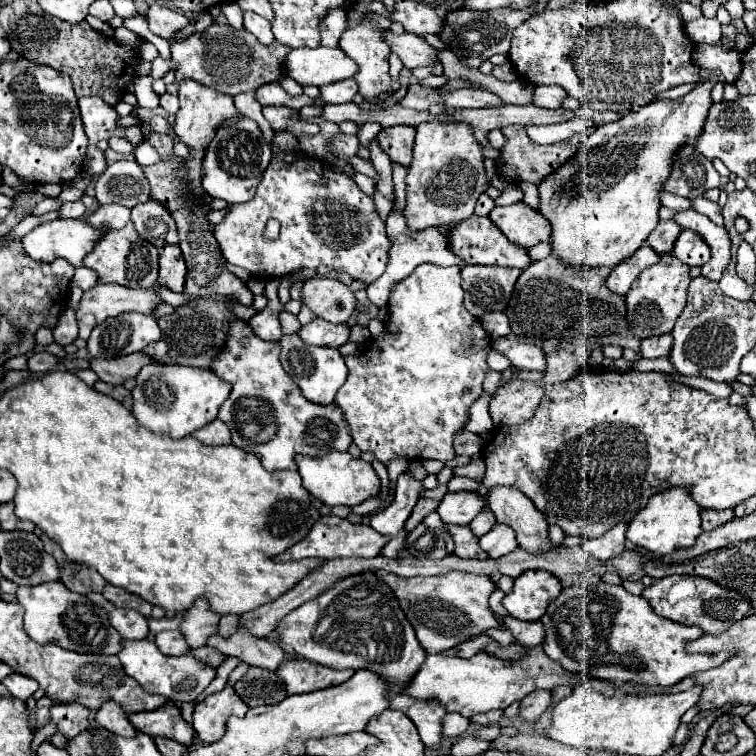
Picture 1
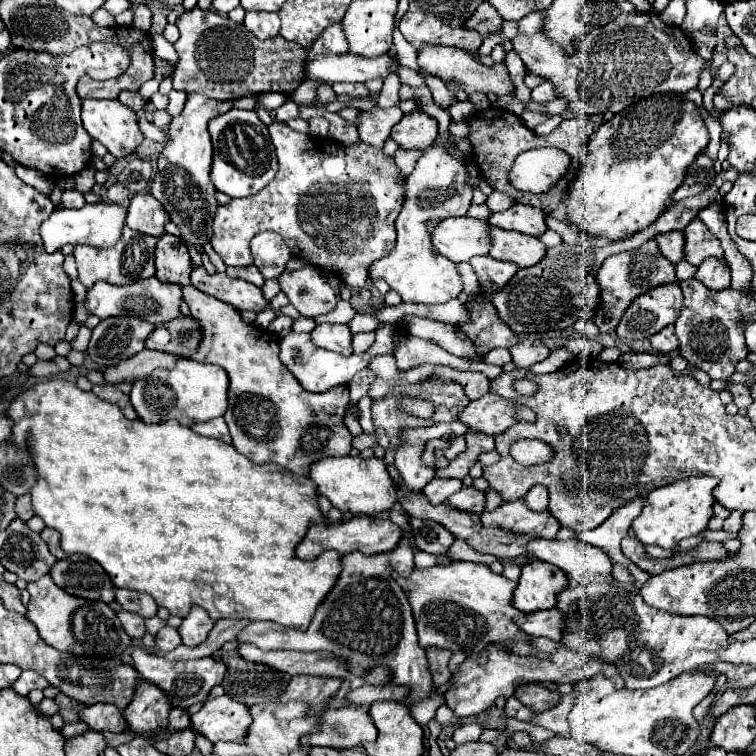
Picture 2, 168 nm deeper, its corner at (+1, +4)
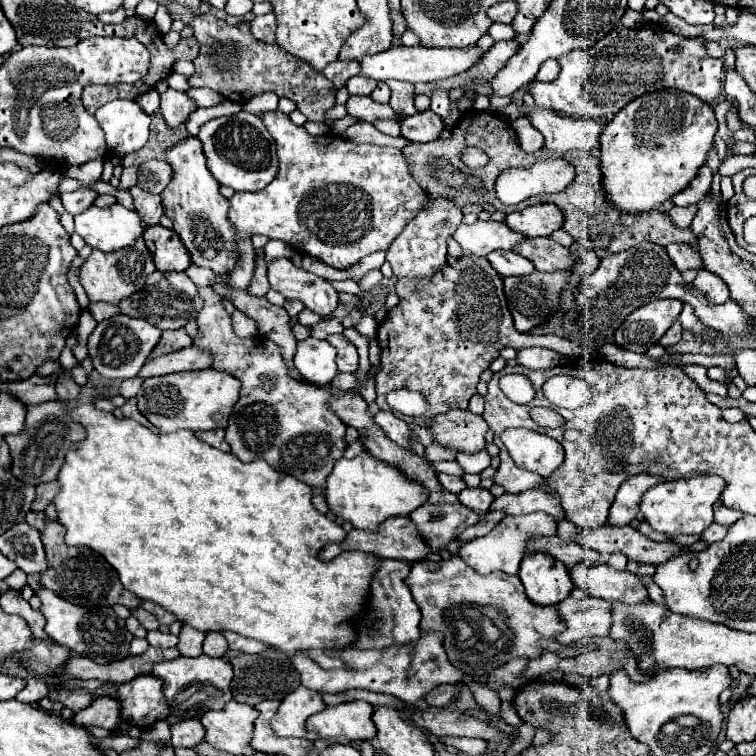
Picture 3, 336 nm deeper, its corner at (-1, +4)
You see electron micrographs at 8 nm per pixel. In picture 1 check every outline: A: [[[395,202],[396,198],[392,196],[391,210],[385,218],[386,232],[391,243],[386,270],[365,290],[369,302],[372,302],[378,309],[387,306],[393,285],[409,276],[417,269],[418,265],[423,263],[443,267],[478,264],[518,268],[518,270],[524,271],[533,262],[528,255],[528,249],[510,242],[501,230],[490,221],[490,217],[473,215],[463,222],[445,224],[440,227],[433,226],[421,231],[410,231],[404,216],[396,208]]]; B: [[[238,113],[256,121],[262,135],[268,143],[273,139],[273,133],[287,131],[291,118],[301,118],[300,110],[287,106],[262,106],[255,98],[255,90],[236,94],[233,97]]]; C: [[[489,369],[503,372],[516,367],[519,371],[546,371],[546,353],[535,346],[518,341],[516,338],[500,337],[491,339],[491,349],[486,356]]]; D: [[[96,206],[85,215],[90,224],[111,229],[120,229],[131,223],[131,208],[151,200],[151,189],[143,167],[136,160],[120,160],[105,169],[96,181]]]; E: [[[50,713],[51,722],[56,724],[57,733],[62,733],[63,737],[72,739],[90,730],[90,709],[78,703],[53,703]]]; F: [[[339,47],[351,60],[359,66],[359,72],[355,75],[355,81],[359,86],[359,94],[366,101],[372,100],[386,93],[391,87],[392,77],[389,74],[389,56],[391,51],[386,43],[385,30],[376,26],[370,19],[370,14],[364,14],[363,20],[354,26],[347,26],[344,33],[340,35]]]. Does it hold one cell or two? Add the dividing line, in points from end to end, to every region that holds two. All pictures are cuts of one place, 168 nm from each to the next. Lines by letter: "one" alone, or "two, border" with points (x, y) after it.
A: two, border (452, 224), (448, 234), (449, 245), (462, 260), (463, 264)
B: two, border (262, 106), (261, 113), (273, 132)
C: two, border (491, 349), (493, 348), (502, 353), (512, 366)
D: two, border (96, 204), (116, 202), (130, 209)
E: one
F: one

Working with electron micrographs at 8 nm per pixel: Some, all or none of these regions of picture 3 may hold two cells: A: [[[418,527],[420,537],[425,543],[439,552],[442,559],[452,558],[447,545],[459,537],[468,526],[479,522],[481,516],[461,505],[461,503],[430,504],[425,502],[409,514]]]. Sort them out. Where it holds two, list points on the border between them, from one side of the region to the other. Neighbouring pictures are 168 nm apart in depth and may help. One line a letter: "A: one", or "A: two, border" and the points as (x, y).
A: one

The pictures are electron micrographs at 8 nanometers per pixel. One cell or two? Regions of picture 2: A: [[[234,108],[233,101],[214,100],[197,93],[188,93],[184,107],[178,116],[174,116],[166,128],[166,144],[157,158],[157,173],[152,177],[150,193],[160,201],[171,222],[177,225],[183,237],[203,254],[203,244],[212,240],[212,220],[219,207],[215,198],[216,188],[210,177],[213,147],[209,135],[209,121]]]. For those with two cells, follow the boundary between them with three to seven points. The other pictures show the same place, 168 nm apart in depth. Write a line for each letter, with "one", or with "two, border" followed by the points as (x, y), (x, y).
A: one

